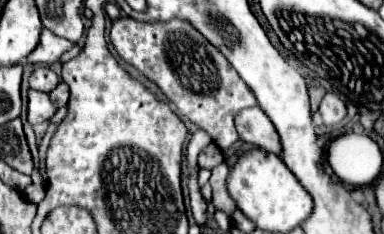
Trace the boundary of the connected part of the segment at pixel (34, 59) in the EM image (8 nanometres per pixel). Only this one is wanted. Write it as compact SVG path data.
M44 29L40 35L40 43L38 47L28 55L28 63L32 65L52 65L60 61L60 55L66 53L72 47L70 41L54 35L52 31Z

